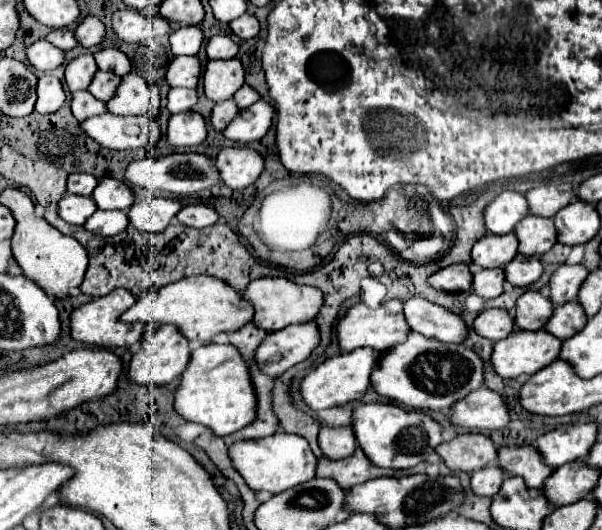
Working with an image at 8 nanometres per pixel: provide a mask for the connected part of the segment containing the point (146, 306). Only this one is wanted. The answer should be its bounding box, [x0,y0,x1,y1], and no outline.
[122,274,254,342]

